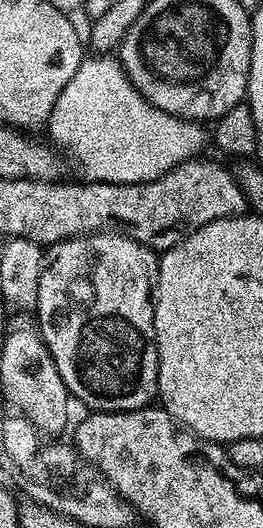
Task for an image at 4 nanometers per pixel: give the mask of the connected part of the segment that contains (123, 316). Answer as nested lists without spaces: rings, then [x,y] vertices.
[[[99,233],[97,235],[78,235],[75,239],[65,239],[59,243],[51,243],[45,248],[45,263],[40,273],[38,286],[38,302],[36,304],[36,329],[46,342],[48,353],[52,353],[52,361],[56,361],[56,369],[60,369],[60,377],[64,377],[64,385],[75,400],[79,399],[84,406],[95,411],[135,411],[141,407],[149,407],[155,402],[158,394],[158,342],[154,339],[154,289],[156,286],[156,255],[151,248],[137,243],[127,235]]]

